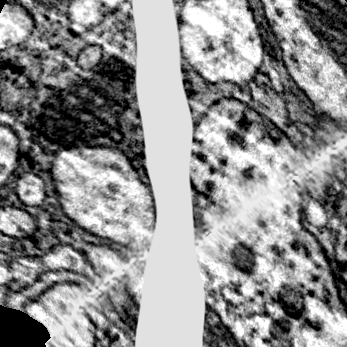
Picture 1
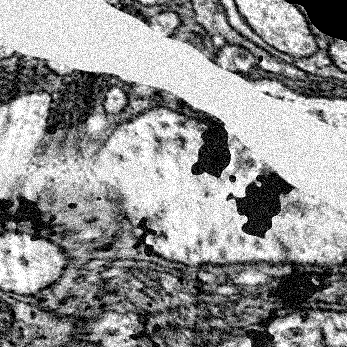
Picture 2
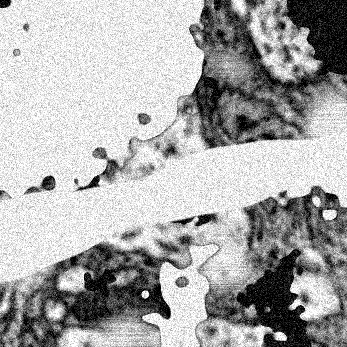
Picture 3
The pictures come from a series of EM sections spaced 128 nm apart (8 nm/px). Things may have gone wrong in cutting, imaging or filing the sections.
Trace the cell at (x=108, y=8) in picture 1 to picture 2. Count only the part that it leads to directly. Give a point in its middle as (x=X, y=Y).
(x=15, y=127)

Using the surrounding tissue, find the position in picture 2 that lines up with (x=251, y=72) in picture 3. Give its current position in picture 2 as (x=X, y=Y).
(x=195, y=311)

